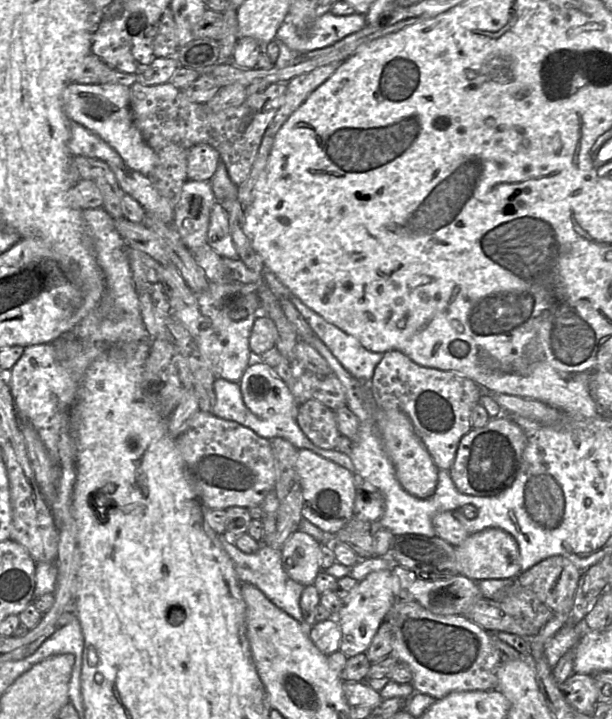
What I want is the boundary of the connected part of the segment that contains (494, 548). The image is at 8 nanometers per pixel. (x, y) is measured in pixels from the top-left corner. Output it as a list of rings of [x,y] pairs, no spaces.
[[[487,528],[469,534],[461,544],[455,546],[455,556],[459,574],[474,581],[488,579],[515,579],[521,573],[518,543],[511,534],[500,528]]]

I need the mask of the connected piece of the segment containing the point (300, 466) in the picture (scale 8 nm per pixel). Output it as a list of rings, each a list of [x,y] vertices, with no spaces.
[[[309,449],[298,450],[296,470],[302,488],[302,518],[335,535],[353,517],[355,474]]]

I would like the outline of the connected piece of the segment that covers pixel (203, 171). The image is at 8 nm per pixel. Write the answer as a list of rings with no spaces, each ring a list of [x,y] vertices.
[[[206,143],[194,145],[187,158],[188,180],[210,181],[219,162],[220,155],[214,147]]]

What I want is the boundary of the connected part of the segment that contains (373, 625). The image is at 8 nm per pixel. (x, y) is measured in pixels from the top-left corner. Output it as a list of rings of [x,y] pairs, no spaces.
[[[380,570],[368,574],[363,580],[358,581],[351,590],[344,605],[339,611],[339,625],[342,632],[340,650],[347,658],[360,653],[365,653],[380,625],[393,604],[399,597],[399,580],[393,570]]]

